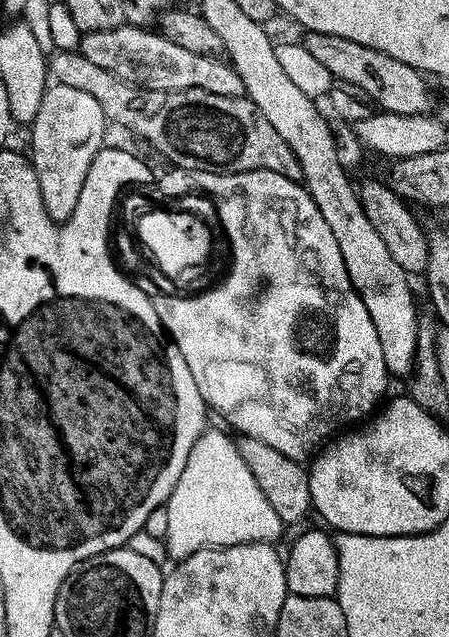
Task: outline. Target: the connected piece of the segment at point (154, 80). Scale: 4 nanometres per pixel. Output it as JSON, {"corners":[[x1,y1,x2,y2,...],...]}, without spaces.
{"corners":[[126,22,111,30,87,32,81,37,79,50,85,58,98,64,102,70,111,70,111,74,119,74,119,78,138,84,140,88,151,90,198,88,224,96,245,95,243,78,239,78,231,63,224,59,195,54,194,51,169,41,160,31,149,31,153,30]]}

